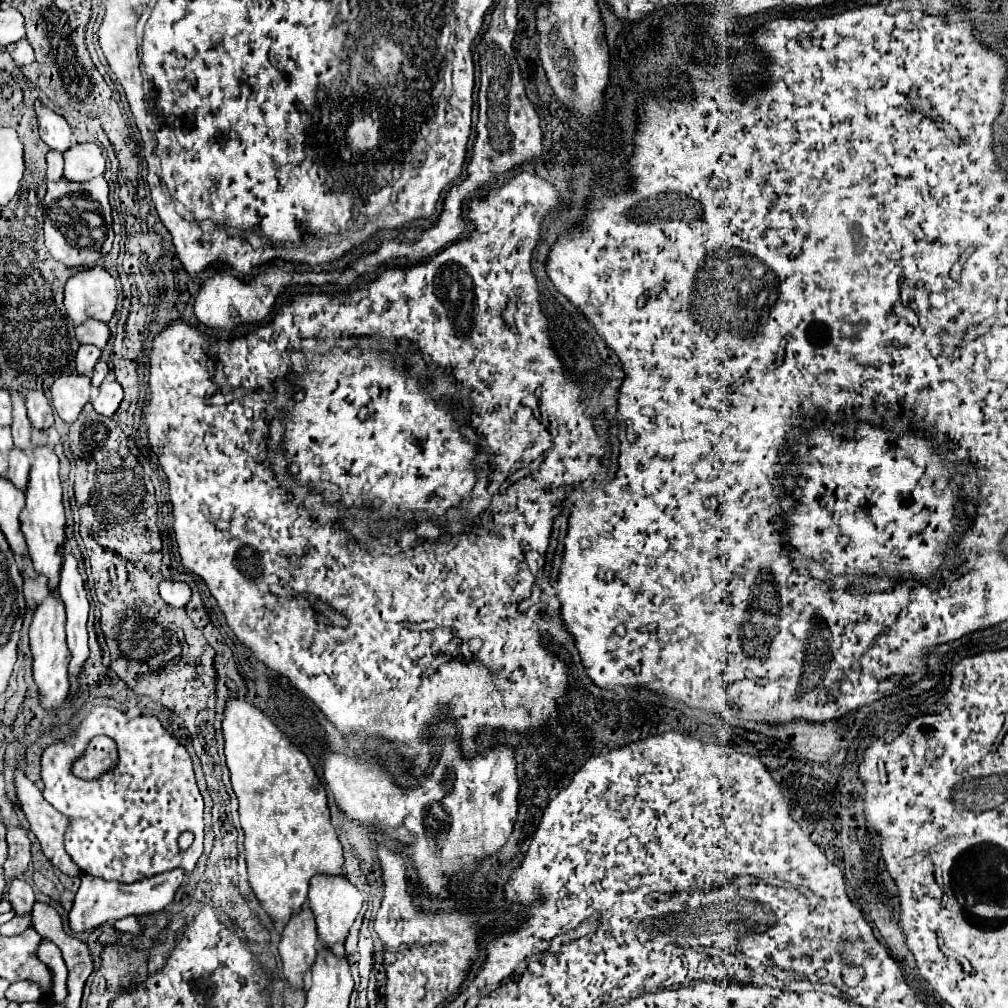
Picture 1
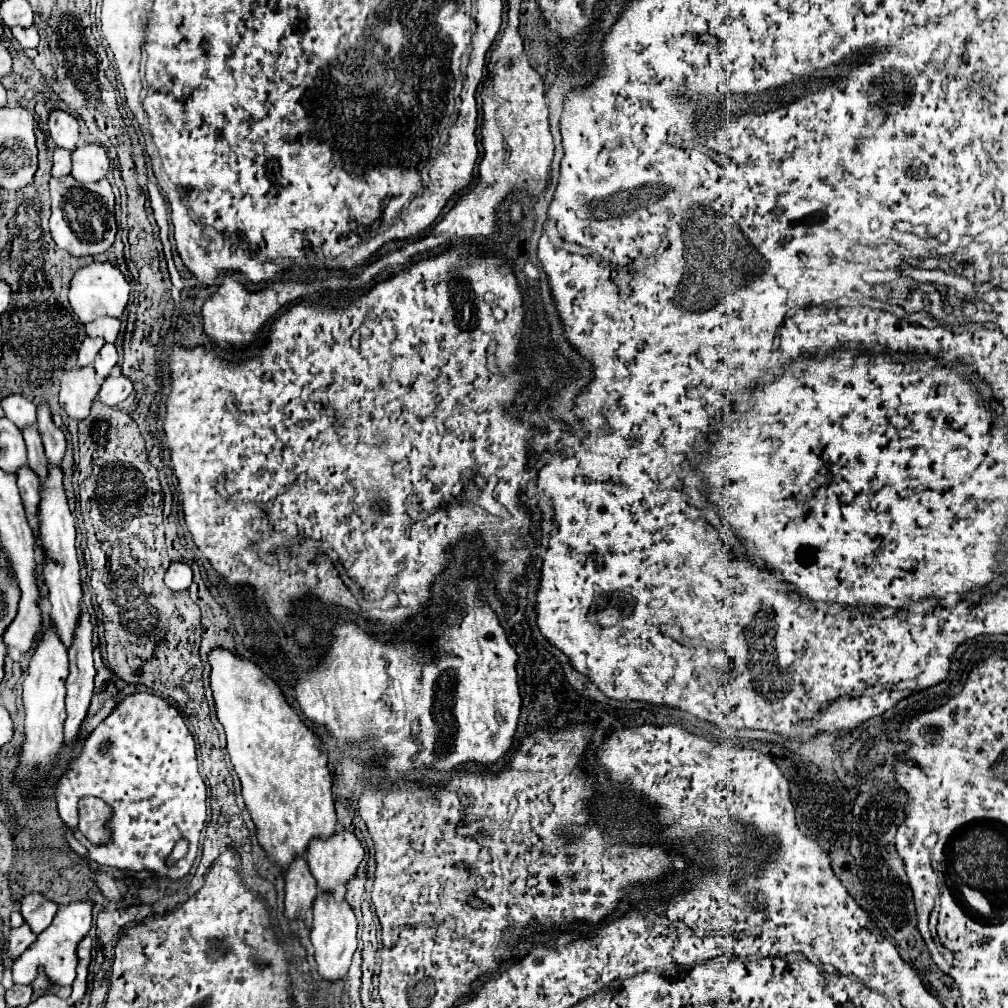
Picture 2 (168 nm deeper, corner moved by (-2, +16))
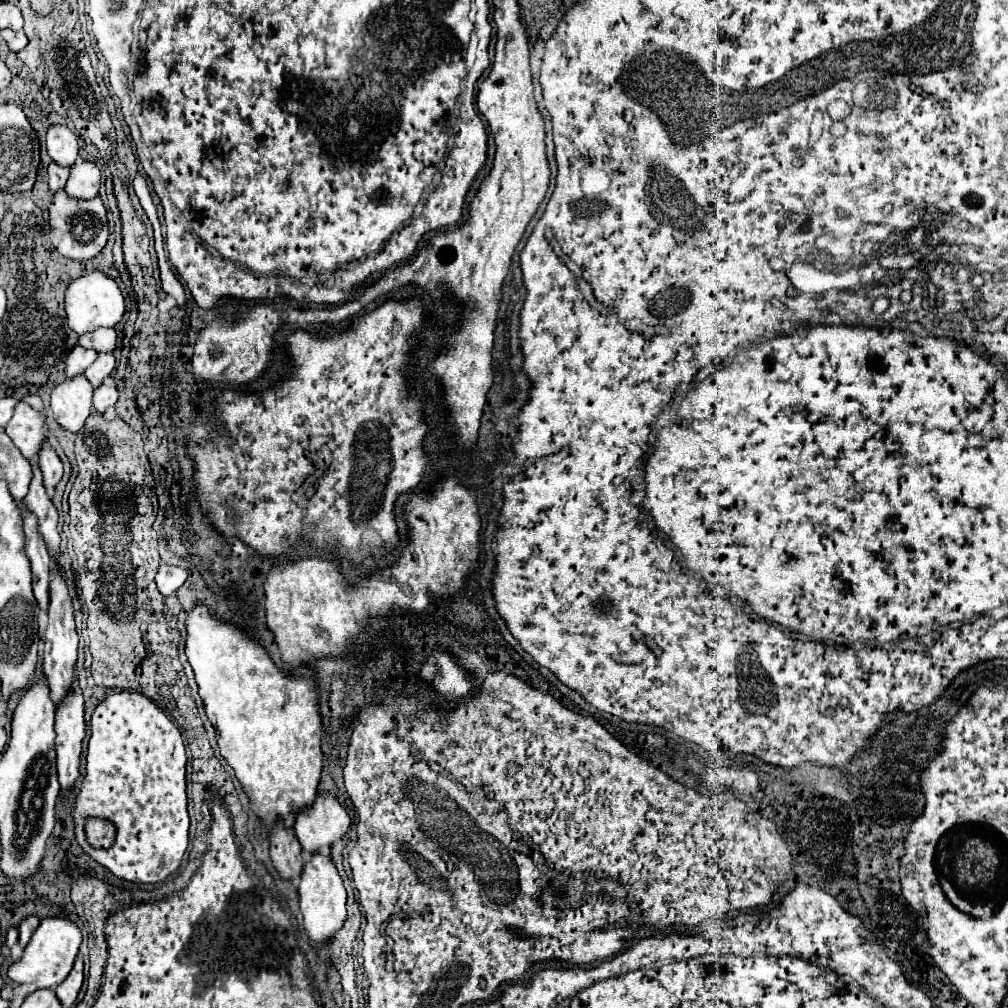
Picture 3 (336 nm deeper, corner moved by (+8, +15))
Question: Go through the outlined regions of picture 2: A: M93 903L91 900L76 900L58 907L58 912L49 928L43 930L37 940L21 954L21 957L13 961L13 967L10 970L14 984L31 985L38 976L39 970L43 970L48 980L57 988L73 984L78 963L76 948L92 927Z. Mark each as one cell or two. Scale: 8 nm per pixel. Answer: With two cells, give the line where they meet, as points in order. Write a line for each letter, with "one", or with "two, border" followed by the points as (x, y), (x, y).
A: one

